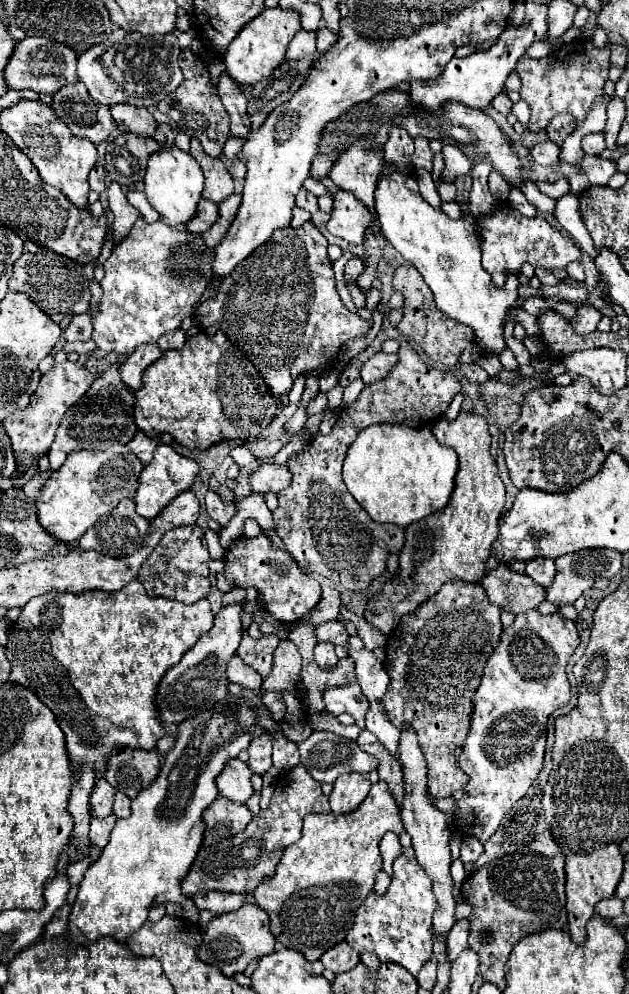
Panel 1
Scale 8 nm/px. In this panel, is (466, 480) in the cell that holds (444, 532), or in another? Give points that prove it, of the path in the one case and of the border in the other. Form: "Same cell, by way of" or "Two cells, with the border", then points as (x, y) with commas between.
Same cell, by way of (453, 524), (457, 498)

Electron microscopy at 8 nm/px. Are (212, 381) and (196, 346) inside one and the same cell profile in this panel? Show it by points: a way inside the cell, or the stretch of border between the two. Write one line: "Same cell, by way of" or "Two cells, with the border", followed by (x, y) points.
Same cell, by way of (207, 373)

